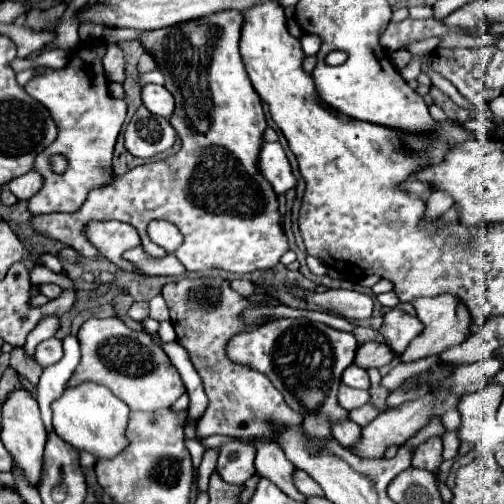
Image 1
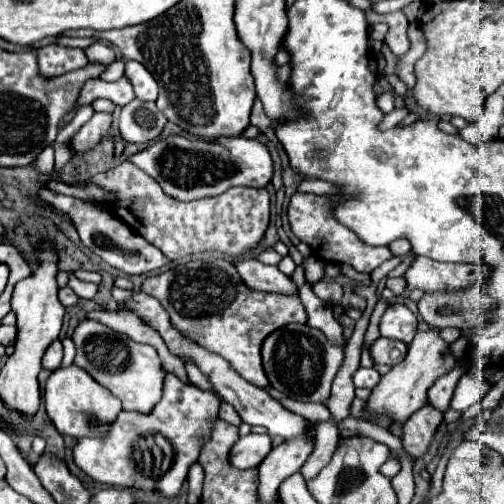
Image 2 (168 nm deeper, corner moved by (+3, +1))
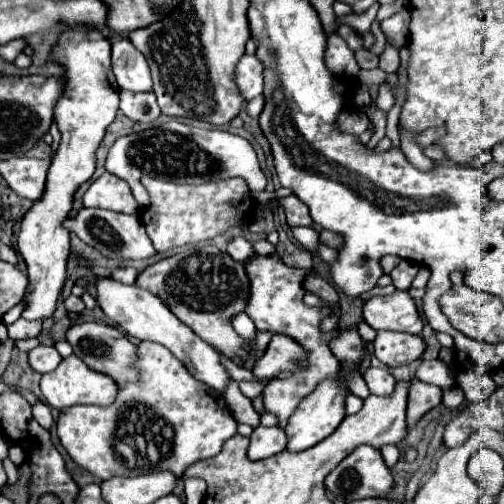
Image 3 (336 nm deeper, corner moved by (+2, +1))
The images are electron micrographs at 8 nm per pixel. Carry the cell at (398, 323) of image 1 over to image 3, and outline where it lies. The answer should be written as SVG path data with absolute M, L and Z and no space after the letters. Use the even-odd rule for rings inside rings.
M396 291L386 297L372 297L364 305L364 321L376 331L397 331L420 335L422 319L406 291Z

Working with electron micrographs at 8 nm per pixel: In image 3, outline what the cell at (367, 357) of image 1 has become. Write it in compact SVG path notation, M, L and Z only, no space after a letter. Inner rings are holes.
M380 331L374 339L374 355L386 367L400 367L408 365L424 353L426 343L418 335L408 333L394 333L394 331Z

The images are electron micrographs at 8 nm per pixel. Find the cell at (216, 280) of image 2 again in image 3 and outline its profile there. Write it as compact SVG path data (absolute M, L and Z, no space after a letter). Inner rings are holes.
M214 245L186 249L182 253L176 253L174 257L150 265L138 275L136 285L160 297L162 303L182 323L186 323L202 341L212 345L220 355L224 355L226 359L242 359L248 371L256 367L258 359L264 355L266 345L272 339L272 333L256 331L254 341L246 341L234 331L232 317L244 313L246 301L250 299L250 281L246 267L236 263L226 251L220 251Z

